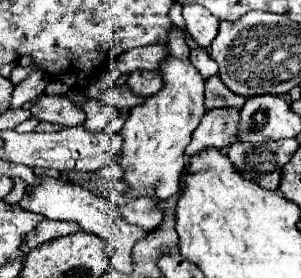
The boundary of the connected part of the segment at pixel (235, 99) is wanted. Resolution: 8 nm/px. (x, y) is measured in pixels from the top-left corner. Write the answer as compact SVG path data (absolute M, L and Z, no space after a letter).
M218 76L206 80L206 110L212 108L242 108L246 102L244 96L232 94Z

